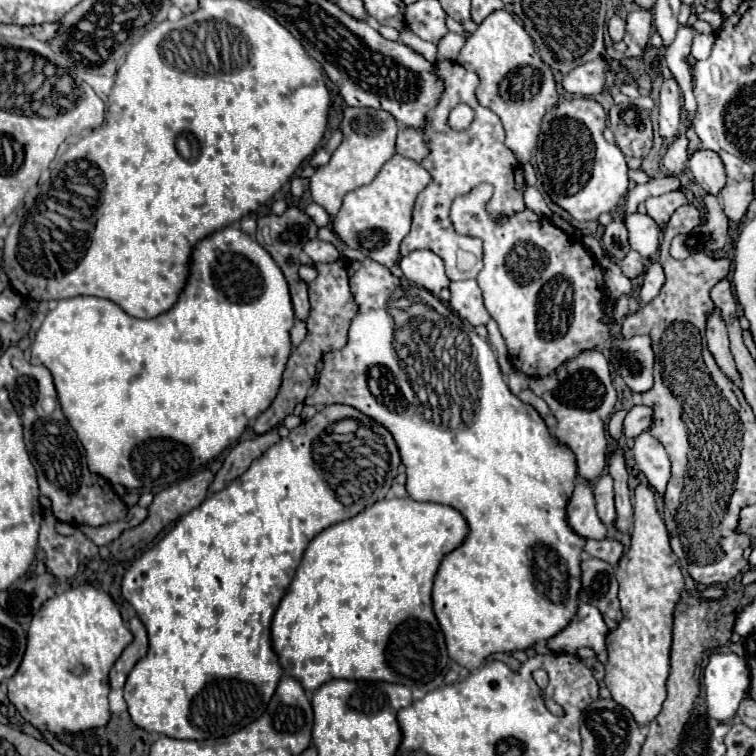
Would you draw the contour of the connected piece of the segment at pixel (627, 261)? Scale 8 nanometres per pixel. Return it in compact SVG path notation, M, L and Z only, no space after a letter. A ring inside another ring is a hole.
M631 252L631 254L627 254L625 258L617 260L617 264L619 264L621 272L623 272L629 280L633 280L633 278L637 278L637 276L641 276L641 274L645 272L645 262L643 262L643 258L641 258L639 254L635 254L635 252Z

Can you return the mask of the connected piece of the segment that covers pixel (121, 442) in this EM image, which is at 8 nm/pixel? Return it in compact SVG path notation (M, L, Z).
M225 226L195 244L191 252L187 282L179 294L179 300L175 302L171 310L151 320L139 320L129 316L117 304L105 298L97 298L97 296L67 298L67 300L61 300L55 310L47 312L31 344L31 356L37 358L43 366L47 366L49 372L53 374L61 408L87 452L89 470L95 474L101 474L113 484L119 482L125 488L145 488L145 490L155 488L155 492L159 492L161 488L191 476L195 470L199 470L199 466L205 466L215 456L219 456L227 446L235 444L239 436L243 434L245 426L249 424L249 420L255 420L265 408L269 408L269 404L277 396L277 390L281 386L281 376L283 376L287 358L291 354L289 332L293 324L295 324L295 316L293 316L293 304L289 298L289 286L285 276L281 276L281 270L277 268L275 260L249 234L245 234L239 228Z

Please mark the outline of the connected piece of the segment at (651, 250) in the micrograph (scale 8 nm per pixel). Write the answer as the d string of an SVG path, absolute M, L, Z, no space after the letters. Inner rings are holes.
M631 214L625 220L625 226L629 230L629 244L635 252L639 252L643 258L655 260L659 252L659 226L655 224L653 218L647 214Z

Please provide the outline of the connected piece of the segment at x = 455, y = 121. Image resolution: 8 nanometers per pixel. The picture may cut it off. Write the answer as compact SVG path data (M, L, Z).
M459 104L459 106L455 106L453 110L451 110L451 114L449 114L449 126L453 128L453 130L467 130L469 126L471 126L471 122L473 122L473 116L475 116L475 112L473 112L473 108L471 106L467 106L467 104Z

